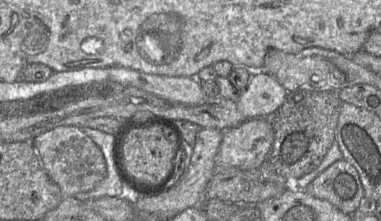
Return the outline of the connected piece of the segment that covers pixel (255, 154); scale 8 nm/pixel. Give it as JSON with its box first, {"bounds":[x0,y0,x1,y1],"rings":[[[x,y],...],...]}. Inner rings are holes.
{"bounds":[215,118,274,170],"rings":[[[269,118],[248,119],[224,130],[215,158],[216,170],[259,168],[268,160],[273,141],[274,131]]]}

